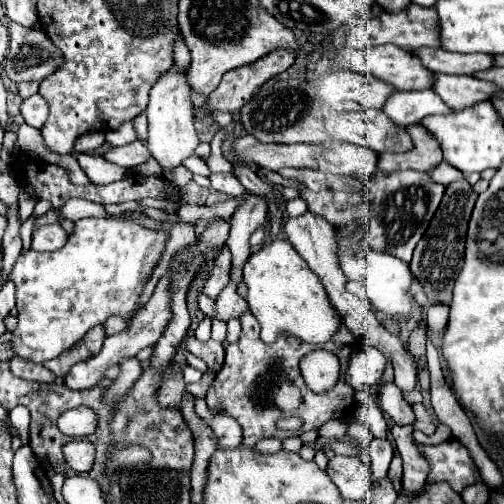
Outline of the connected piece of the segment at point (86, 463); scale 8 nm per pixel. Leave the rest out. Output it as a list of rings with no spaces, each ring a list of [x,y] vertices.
[[[87,440],[69,442],[63,446],[62,452],[65,460],[67,460],[67,464],[69,464],[75,472],[79,472],[79,474],[87,472],[87,470],[91,468],[93,460],[95,460],[95,448],[93,448],[93,444]]]

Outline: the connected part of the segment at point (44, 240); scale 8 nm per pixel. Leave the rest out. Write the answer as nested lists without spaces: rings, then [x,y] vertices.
[[[59,224],[43,226],[33,232],[31,248],[37,252],[55,252],[67,244],[67,234]]]

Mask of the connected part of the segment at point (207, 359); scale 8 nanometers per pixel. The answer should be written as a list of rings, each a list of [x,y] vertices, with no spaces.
[[[187,338],[187,350],[191,354],[195,354],[197,358],[201,358],[209,370],[219,372],[225,360],[225,350],[219,344],[213,344],[213,340],[209,342],[199,342],[197,338]]]

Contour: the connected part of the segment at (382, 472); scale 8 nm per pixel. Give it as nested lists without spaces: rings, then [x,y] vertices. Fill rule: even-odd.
[[[373,438],[371,444],[367,446],[367,452],[369,452],[371,458],[373,458],[371,472],[373,472],[373,484],[377,484],[381,478],[387,476],[387,470],[389,470],[391,458],[393,458],[393,448],[391,448],[389,440]]]

